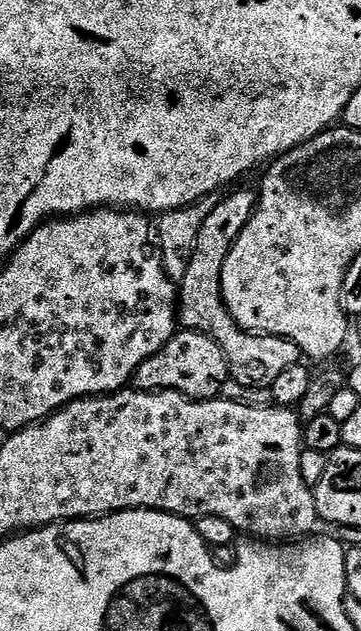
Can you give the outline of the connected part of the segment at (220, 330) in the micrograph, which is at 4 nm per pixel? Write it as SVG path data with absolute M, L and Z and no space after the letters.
M253 189L233 190L229 191L231 194L227 198L219 197L215 201L212 212L208 212L204 225L200 228L200 236L196 236L196 248L188 264L188 273L176 290L178 321L181 329L212 336L212 340L216 340L220 348L224 348L231 379L240 383L243 391L269 390L283 372L299 365L304 355L297 344L289 342L280 334L252 334L248 330L242 330L228 312L222 295L224 260L228 260L232 244L236 244L240 232L244 232L244 224L252 220L252 212L258 207L258 196Z

